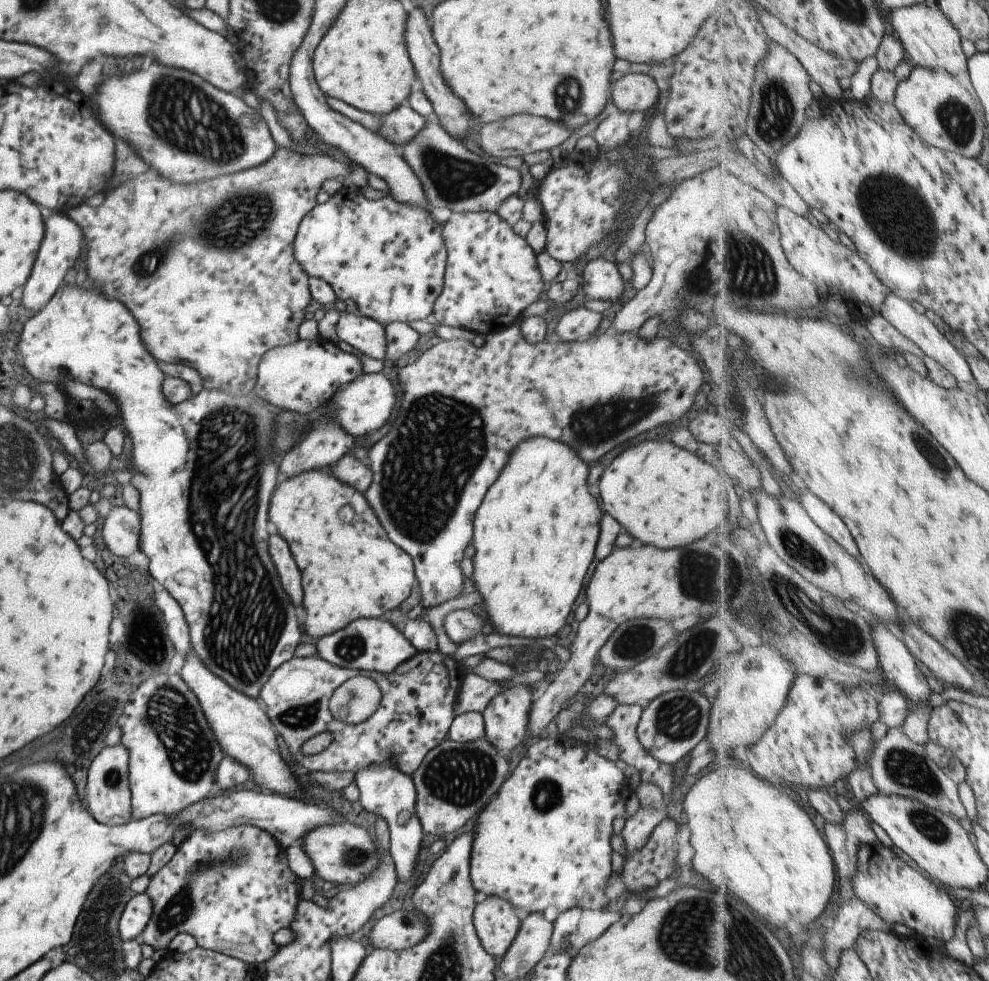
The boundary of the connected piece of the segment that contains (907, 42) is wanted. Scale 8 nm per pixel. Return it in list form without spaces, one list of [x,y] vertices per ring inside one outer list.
[[[911,4],[894,11],[892,20],[897,36],[908,50],[910,61],[915,61],[920,67],[942,68],[954,76],[962,71],[971,72],[970,57],[962,50],[963,35],[939,5],[932,8],[928,4],[916,4],[916,6]]]

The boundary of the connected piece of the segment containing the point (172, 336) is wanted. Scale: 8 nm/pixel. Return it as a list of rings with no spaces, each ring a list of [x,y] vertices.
[[[276,146],[276,154],[266,160],[264,164],[258,164],[238,172],[238,174],[228,174],[228,176],[216,176],[212,180],[198,180],[192,184],[172,184],[168,178],[160,176],[156,170],[148,170],[146,174],[126,180],[126,184],[118,186],[110,194],[105,194],[105,198],[98,206],[94,208],[80,204],[76,208],[70,208],[66,214],[72,216],[72,220],[82,228],[85,237],[85,245],[88,248],[86,260],[86,272],[88,280],[96,280],[98,284],[104,282],[106,294],[112,298],[118,296],[128,310],[142,322],[144,338],[146,338],[146,348],[150,354],[158,356],[162,362],[184,362],[190,364],[202,374],[204,378],[203,392],[226,392],[232,396],[249,395],[257,382],[258,366],[262,356],[272,348],[290,345],[299,340],[298,326],[304,319],[304,310],[314,307],[313,298],[309,291],[309,276],[302,270],[294,254],[295,238],[300,220],[316,206],[316,196],[322,191],[324,181],[332,178],[333,180],[342,181],[351,171],[354,162],[350,160],[334,160],[328,155],[322,154],[302,154],[292,151],[292,149]]]

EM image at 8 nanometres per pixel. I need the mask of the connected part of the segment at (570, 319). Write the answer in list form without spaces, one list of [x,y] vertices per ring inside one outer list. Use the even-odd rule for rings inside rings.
[[[580,307],[560,317],[555,332],[564,342],[582,341],[594,334],[602,319],[599,312]]]

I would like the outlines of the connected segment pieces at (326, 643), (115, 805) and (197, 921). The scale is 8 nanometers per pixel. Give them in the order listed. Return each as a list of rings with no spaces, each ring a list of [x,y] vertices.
[[[358,618],[348,626],[332,634],[323,636],[316,643],[318,656],[338,668],[349,668],[360,672],[379,672],[390,674],[403,662],[414,658],[417,650],[403,635],[403,631],[390,621],[376,620],[376,618]]]
[[[116,744],[116,746],[104,747],[90,764],[86,776],[86,804],[92,818],[99,823],[118,826],[132,820],[128,760],[130,760],[128,748]]]
[[[238,825],[237,827],[226,828],[218,832],[208,832],[208,830],[200,830],[189,833],[186,838],[177,846],[176,854],[172,856],[172,860],[158,870],[158,872],[151,876],[150,884],[148,884],[148,890],[146,890],[146,896],[152,900],[152,916],[144,928],[144,932],[140,934],[140,942],[148,946],[151,946],[154,950],[164,949],[168,950],[168,944],[172,942],[173,938],[178,936],[180,932],[186,932],[190,936],[194,936],[194,940],[197,942],[197,946],[204,948],[204,950],[210,950],[217,953],[222,953],[228,956],[236,957],[246,964],[260,964],[266,962],[268,958],[272,958],[278,950],[280,945],[274,942],[274,934],[282,928],[286,928],[292,924],[294,920],[294,914],[296,914],[296,908],[298,908],[298,902],[300,902],[300,886],[298,882],[300,879],[288,866],[288,860],[286,860],[286,854],[284,849],[266,832],[260,830],[252,825]]]

